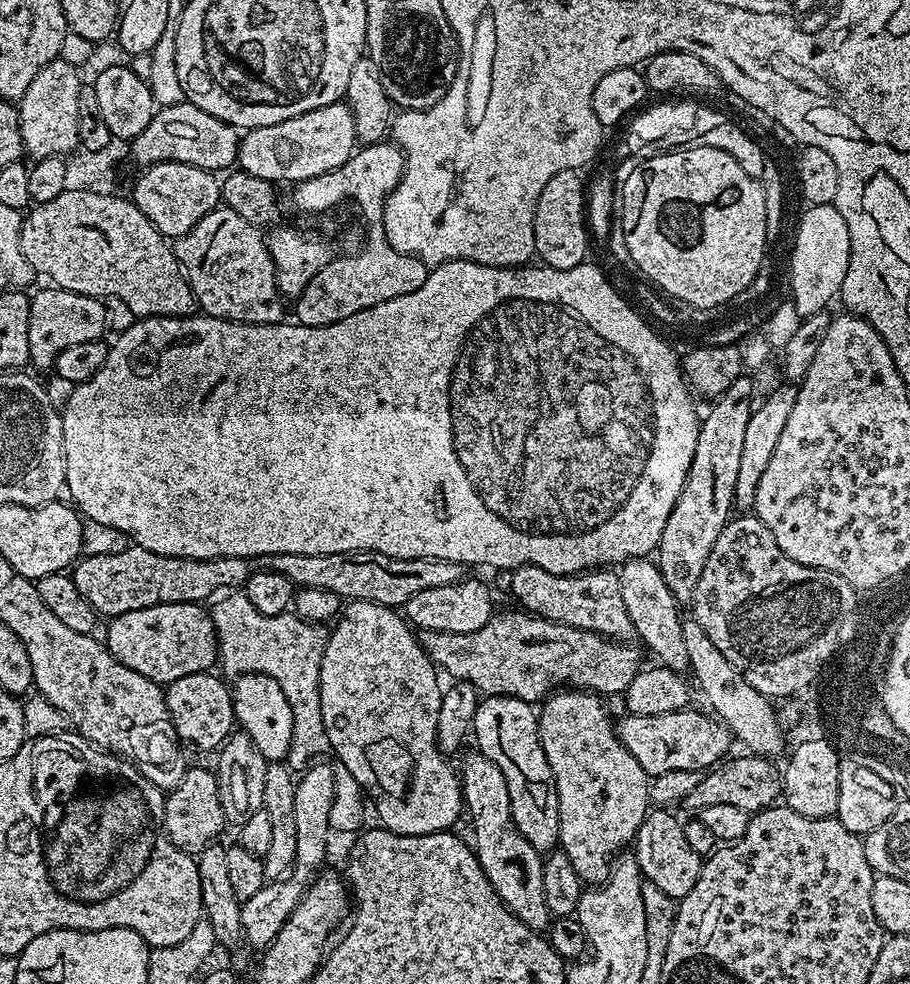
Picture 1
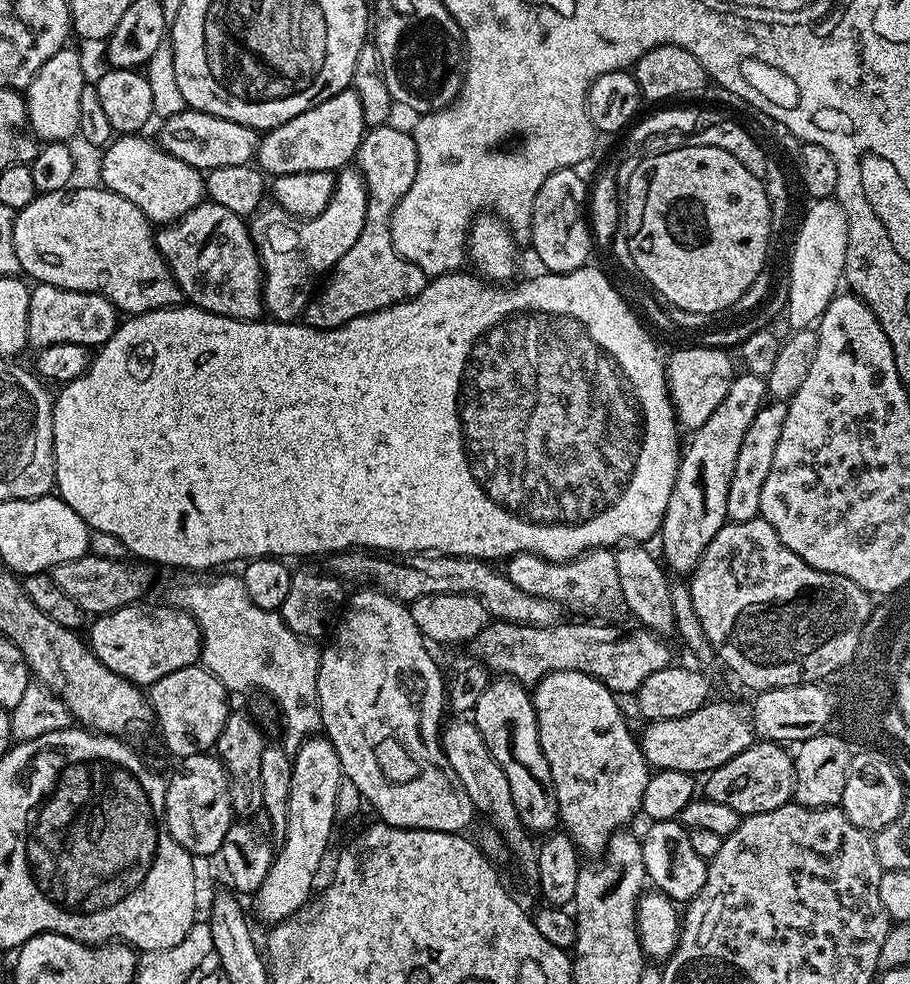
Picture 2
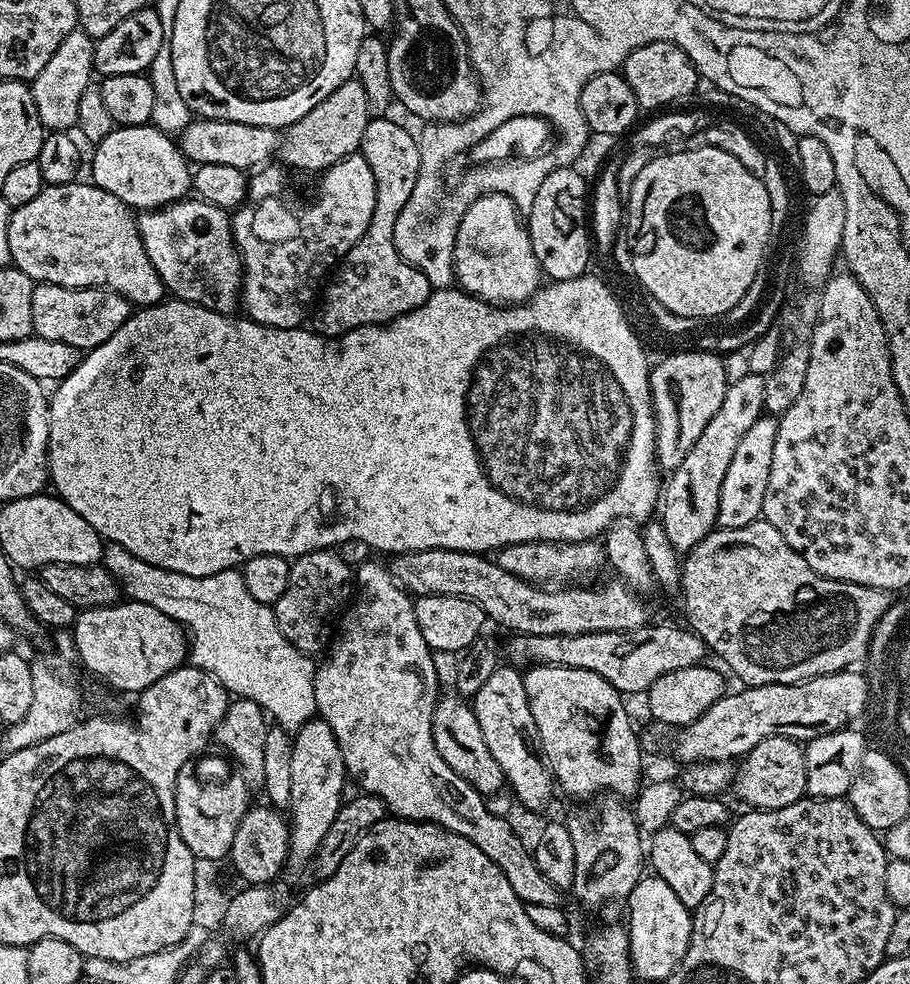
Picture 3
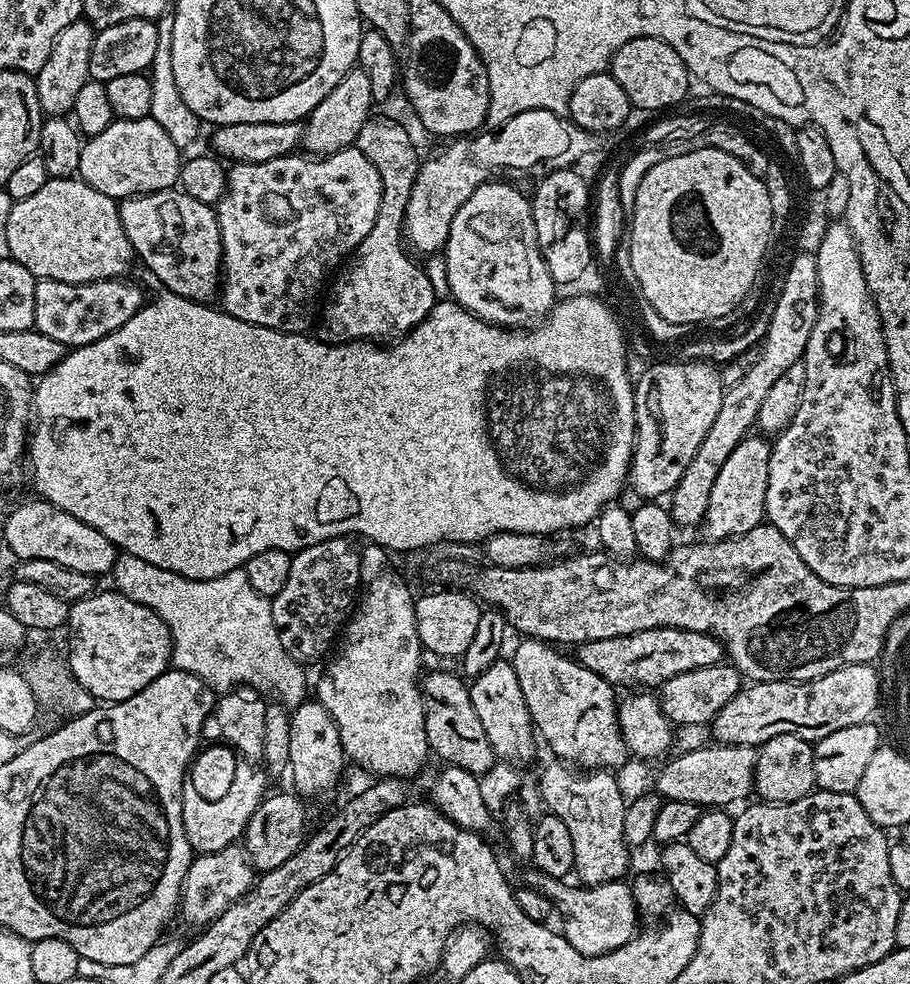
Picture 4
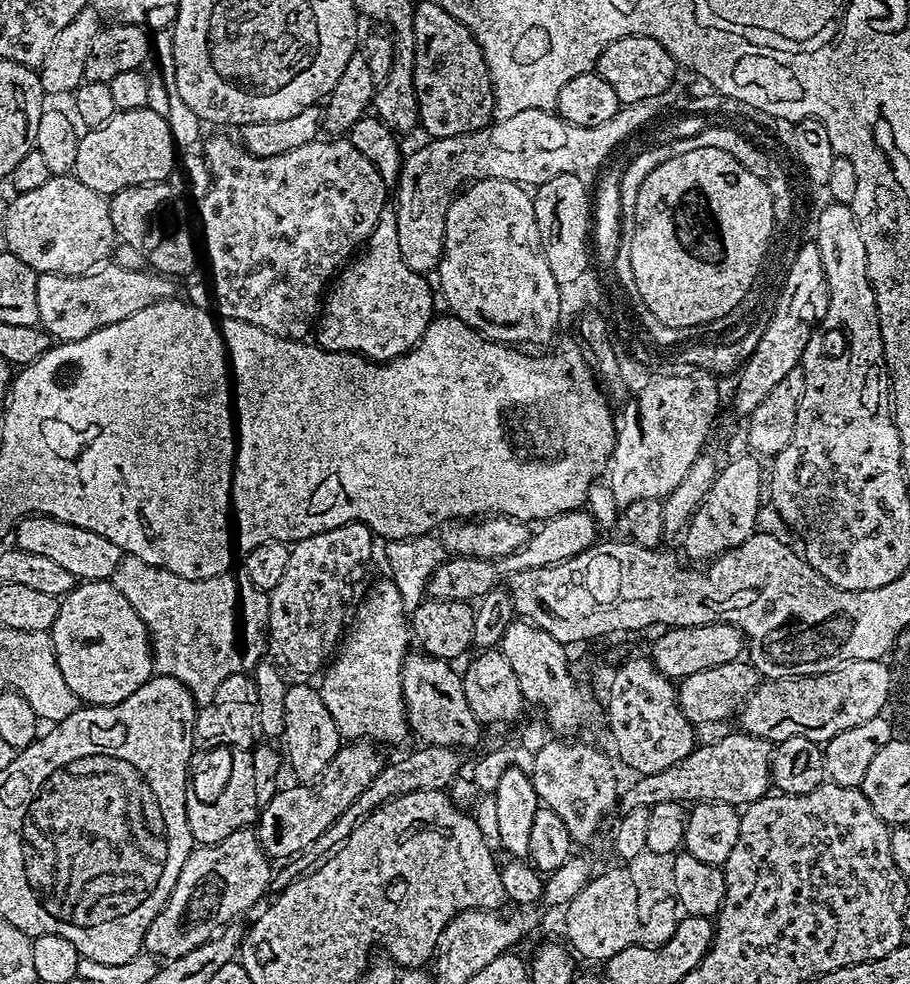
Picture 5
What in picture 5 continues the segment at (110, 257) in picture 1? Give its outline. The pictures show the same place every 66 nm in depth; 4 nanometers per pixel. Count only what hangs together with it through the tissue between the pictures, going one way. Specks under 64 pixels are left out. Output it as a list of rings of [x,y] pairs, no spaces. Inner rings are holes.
[[[67,174],[53,175],[43,186],[38,186],[38,190],[26,190],[11,197],[6,210],[6,242],[8,251],[22,258],[22,262],[37,274],[53,272],[63,276],[83,276],[99,269],[109,259],[107,256],[118,244],[118,237],[114,222],[110,222],[108,200],[99,192],[90,190],[90,186],[76,179],[75,175]]]

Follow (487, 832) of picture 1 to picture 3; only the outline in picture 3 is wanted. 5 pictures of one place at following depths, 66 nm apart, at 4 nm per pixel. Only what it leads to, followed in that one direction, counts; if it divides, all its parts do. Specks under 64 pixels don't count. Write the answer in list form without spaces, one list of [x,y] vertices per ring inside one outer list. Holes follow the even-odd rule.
[[[457,694],[441,695],[436,701],[432,733],[434,746],[438,748],[443,761],[483,797],[492,798],[500,787],[502,789],[505,787],[502,766],[494,762],[494,754],[490,754],[490,746],[486,746],[486,738],[482,738],[482,726],[478,726],[478,718],[467,699]]]

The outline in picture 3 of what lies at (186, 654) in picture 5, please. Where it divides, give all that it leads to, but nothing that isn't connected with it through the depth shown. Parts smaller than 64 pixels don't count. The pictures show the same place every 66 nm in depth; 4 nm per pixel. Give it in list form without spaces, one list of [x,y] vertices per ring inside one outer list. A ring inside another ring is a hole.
[[[109,543],[104,545],[102,567],[115,575],[125,597],[154,606],[154,610],[162,610],[162,614],[174,618],[183,626],[190,641],[191,667],[210,673],[233,697],[262,702],[265,713],[283,732],[295,734],[317,715],[314,698],[317,661],[309,653],[299,652],[284,639],[282,630],[278,630],[276,625],[275,611],[269,605],[250,598],[250,590],[246,590],[246,582],[239,571],[191,576],[142,562],[142,558],[130,554],[130,550]],[[248,648],[272,648],[272,653],[269,656],[248,656]]]

